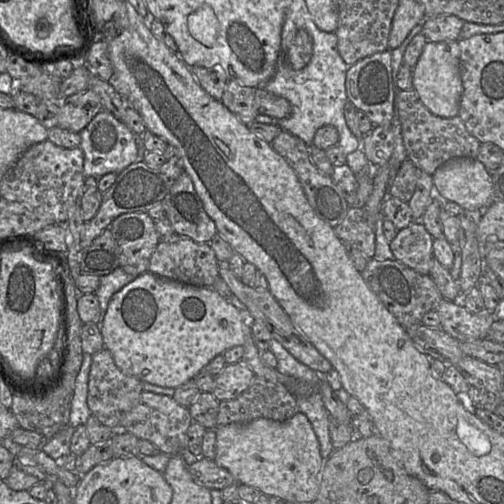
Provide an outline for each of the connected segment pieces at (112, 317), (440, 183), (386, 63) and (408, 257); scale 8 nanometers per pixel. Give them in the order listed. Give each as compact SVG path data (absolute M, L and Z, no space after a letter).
M146 272L112 296L100 330L104 348L111 353L115 364L125 375L141 382L176 389L194 379L216 356L233 347L244 346L247 338L252 337L249 321L248 315L240 312L211 287L188 286Z
M456 158L440 166L432 175L434 191L442 201L452 201L465 210L484 210L495 199L492 174L476 158Z
M391 50L366 57L352 65L346 74L345 86L348 101L357 111L364 112L374 126L391 126L399 91L393 81Z
M414 221L409 227L398 231L390 242L390 249L395 260L420 274L430 275L434 259L433 240L421 221Z

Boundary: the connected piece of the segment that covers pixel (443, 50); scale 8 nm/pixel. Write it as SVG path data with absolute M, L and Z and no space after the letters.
M458 41L427 42L416 66L413 68L413 89L423 105L434 115L443 118L458 116L463 93Z

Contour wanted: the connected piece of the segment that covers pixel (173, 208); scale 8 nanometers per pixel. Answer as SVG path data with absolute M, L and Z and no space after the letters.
M187 173L177 178L161 204L176 235L210 244L217 234L215 222L205 212Z

